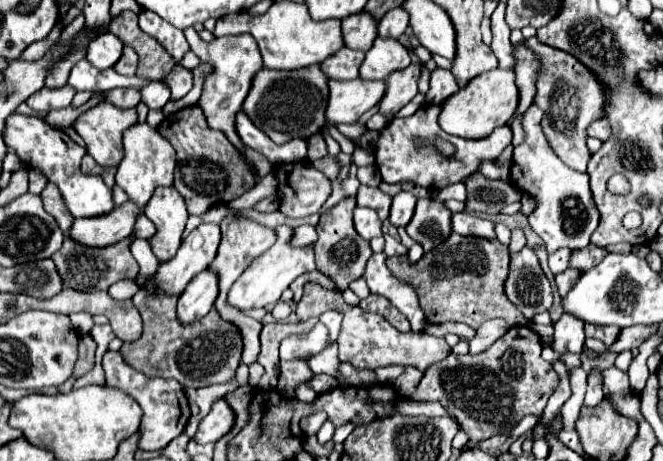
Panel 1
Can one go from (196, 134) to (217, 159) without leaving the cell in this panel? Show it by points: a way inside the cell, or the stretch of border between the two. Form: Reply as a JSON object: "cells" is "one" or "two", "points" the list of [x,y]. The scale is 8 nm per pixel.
{"cells":"one","points":[[212,144]]}

